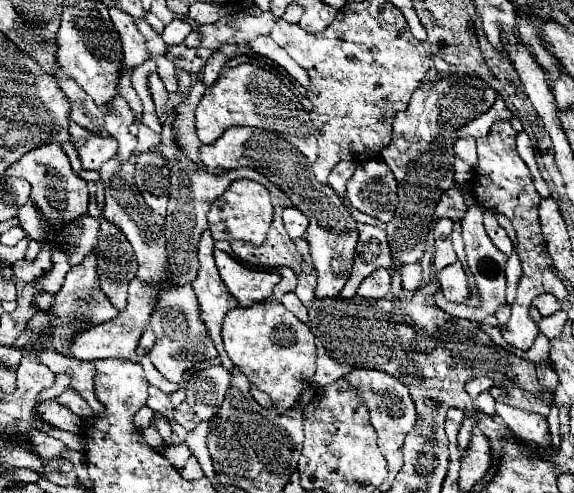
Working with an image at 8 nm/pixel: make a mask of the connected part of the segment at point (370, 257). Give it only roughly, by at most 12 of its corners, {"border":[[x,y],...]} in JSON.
{"border":[[359,224],[355,264],[341,298],[353,298],[363,278],[395,266],[387,234]]}

